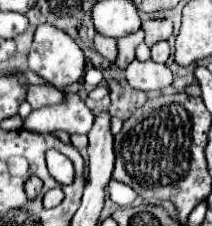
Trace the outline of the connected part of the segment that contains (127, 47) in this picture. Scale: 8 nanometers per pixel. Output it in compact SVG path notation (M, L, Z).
M142 28L138 32L130 34L130 36L118 38L118 58L116 58L116 66L126 68L134 60L134 50L136 50L136 46L142 40L144 40L144 30Z

